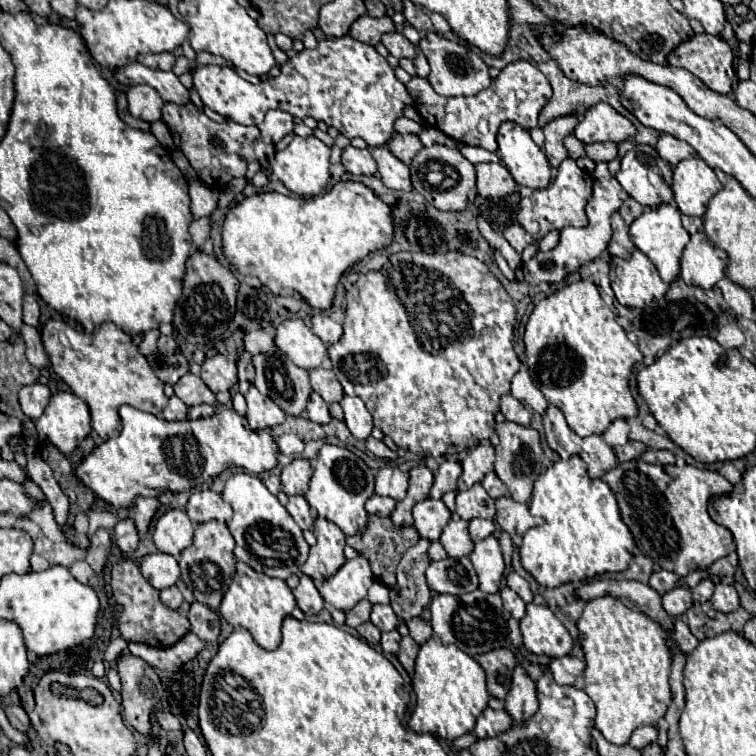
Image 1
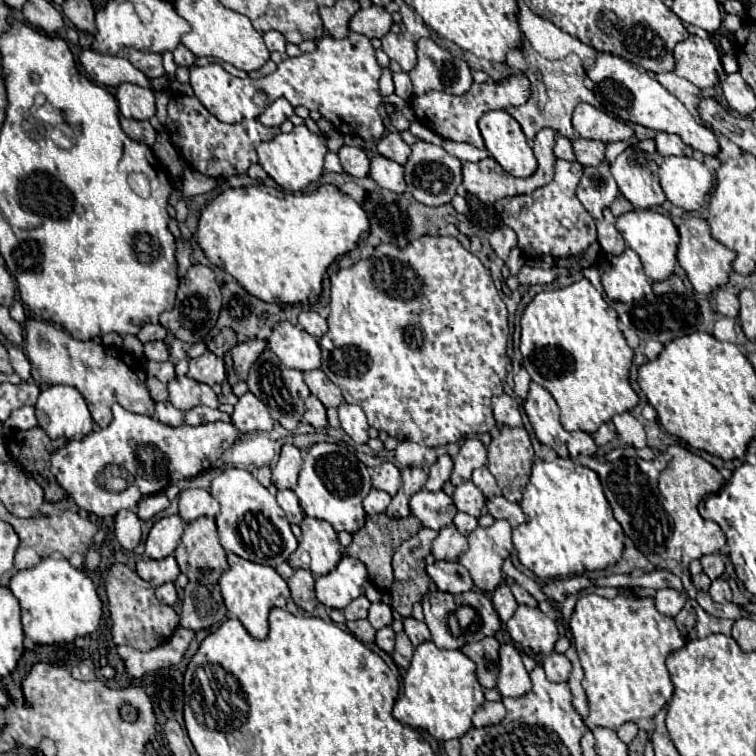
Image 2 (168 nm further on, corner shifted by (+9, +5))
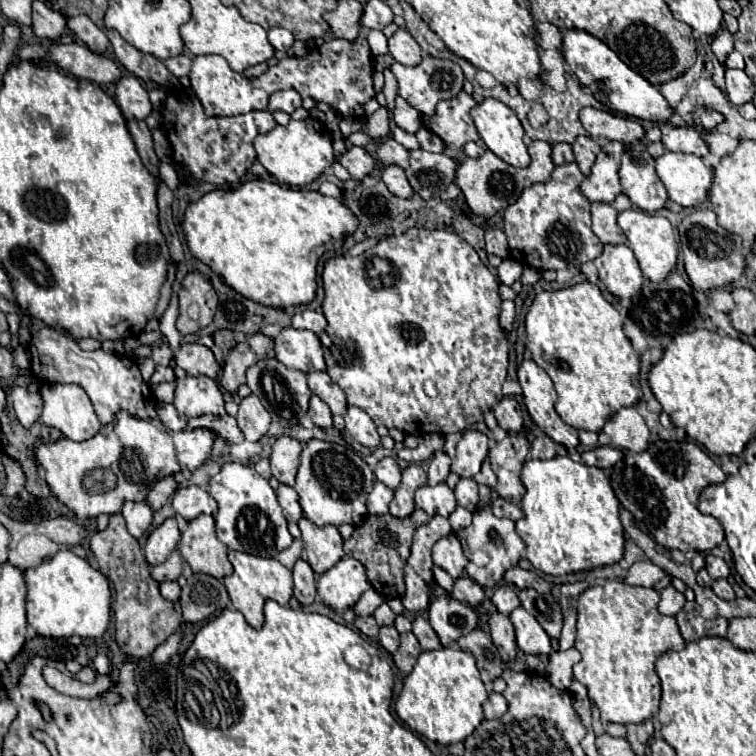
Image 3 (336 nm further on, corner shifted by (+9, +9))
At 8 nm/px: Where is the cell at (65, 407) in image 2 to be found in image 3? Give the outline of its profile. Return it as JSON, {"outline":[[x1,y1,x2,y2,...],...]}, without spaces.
{"outline":[[46,383,40,387,44,411,40,421,62,431,72,441,86,441,100,431,94,407,80,385]]}

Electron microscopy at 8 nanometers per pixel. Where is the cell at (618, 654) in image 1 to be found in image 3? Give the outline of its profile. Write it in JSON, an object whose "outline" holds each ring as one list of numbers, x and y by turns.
{"outline":[[608,581,602,587,586,589,578,599,578,623,576,623,576,649,580,651,582,659,574,665,574,677,586,685,590,701,600,711,600,721,606,725,608,721,614,723,640,723,658,713,662,683,656,675,656,659,670,649,682,649,686,643,678,631,676,619,660,615,658,609,658,593,646,587,632,587,618,581]]}

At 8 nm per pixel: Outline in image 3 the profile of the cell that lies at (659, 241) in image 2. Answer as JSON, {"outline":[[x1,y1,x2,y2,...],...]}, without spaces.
{"outline":[[622,211,618,215,618,225,622,227,626,239,628,239,628,247,634,251,640,269,644,273,646,279,650,281,662,281,674,267,676,267,676,259,678,259,678,243,676,243,676,235,674,235,674,227,672,223,662,217,662,215,650,215,646,211]]}

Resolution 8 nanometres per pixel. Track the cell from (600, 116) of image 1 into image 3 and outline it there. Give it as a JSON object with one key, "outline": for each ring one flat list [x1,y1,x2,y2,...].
{"outline":[[584,107,580,111,580,121,592,137,606,137,606,139,620,141,620,143,640,141,644,137,644,129,636,119,620,117,610,111]]}

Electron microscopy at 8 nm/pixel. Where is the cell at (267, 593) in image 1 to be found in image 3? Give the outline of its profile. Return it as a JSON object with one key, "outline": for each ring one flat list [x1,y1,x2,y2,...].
{"outline":[[228,551,228,559,234,565,234,573,224,579,224,585,228,589,228,595,232,599,232,605,246,617,248,625,254,629,260,629,264,625,264,601,274,599,280,605,288,605,292,597,292,573,276,559,256,557,240,551]]}

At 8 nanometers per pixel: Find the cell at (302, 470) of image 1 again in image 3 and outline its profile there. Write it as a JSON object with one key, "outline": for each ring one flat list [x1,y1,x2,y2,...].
{"outline":[[282,435,276,439,276,443,272,445,272,455,270,455,270,465,272,465,272,475,284,483,284,485,294,485,294,477,300,465,300,453,302,453,302,445,300,441]]}

